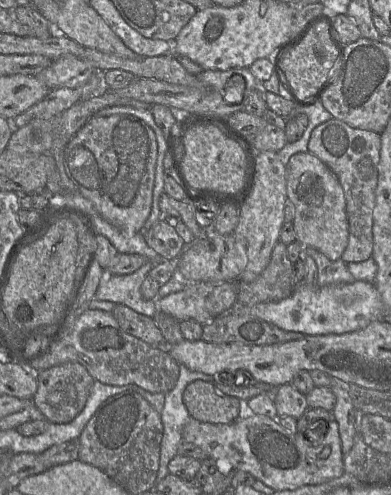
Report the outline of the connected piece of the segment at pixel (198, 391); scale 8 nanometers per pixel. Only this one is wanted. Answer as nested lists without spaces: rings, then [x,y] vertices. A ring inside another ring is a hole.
[[[195,380],[189,383],[182,397],[191,417],[199,422],[229,424],[248,411],[247,401],[222,393],[209,381]]]

